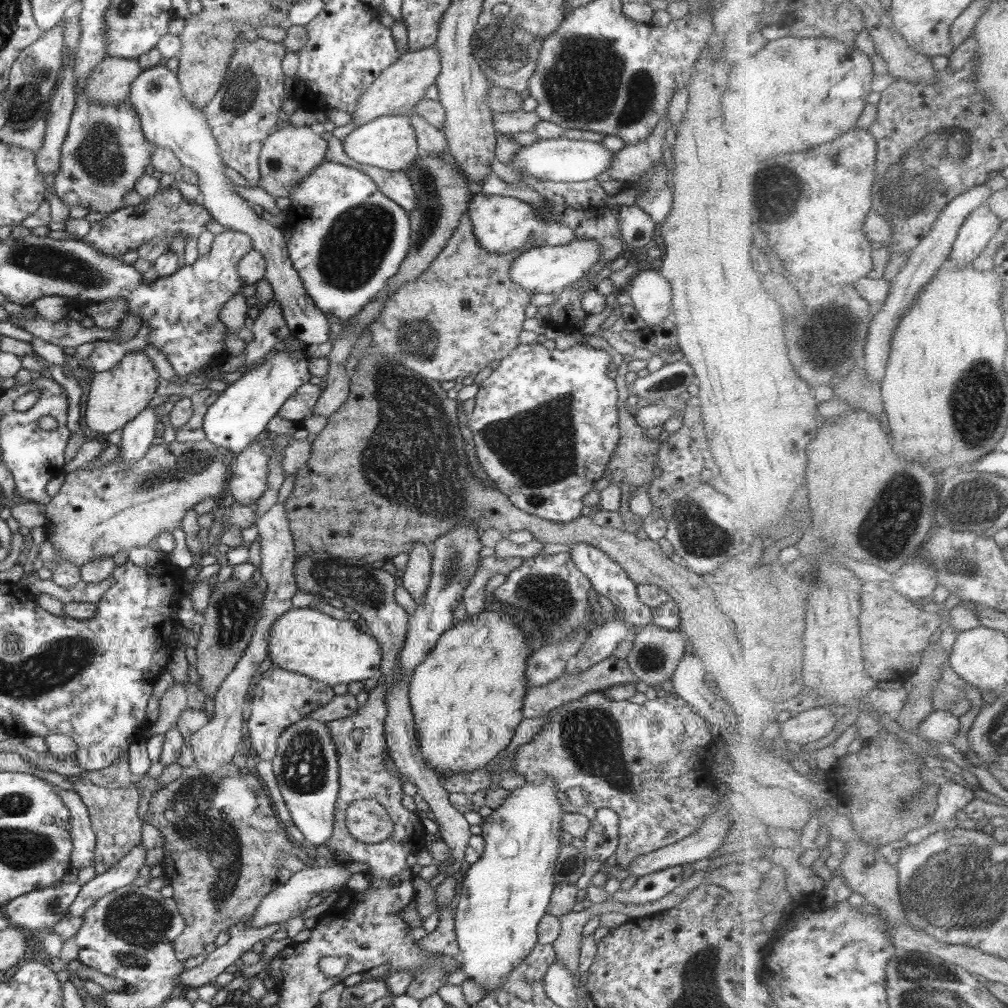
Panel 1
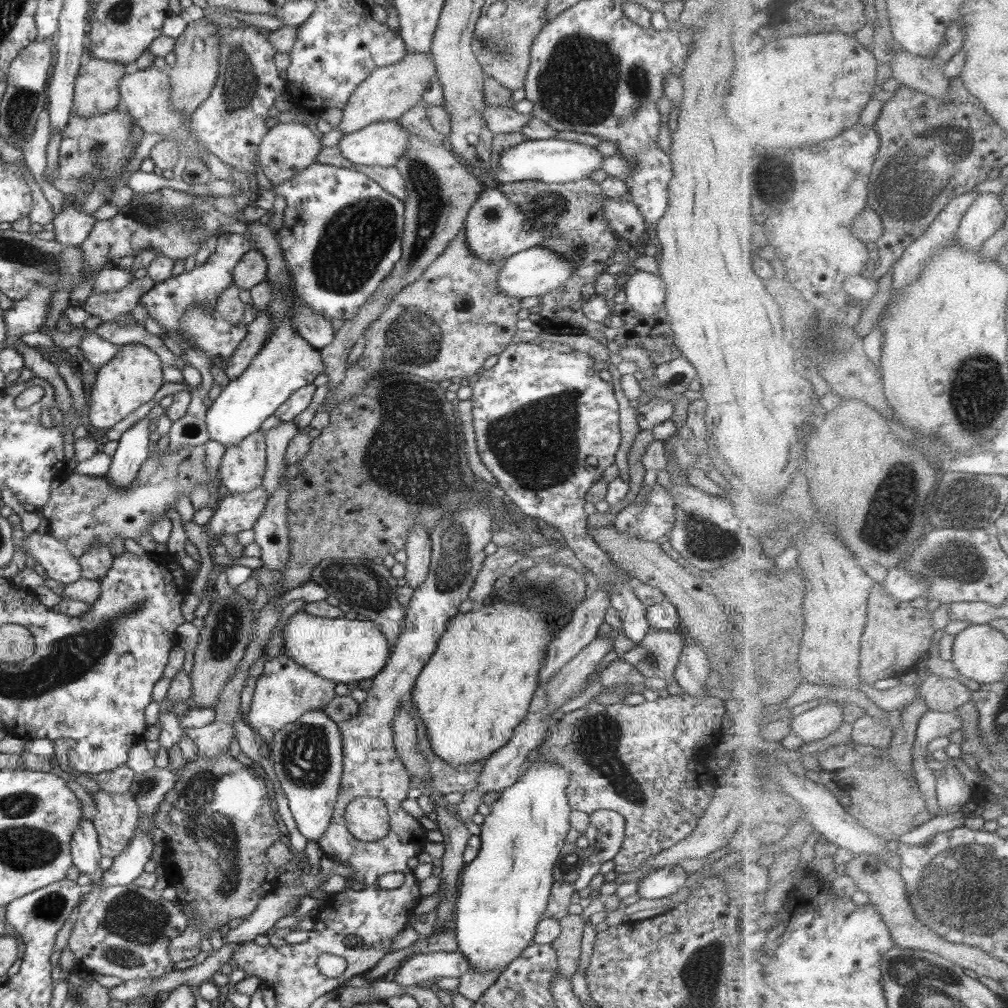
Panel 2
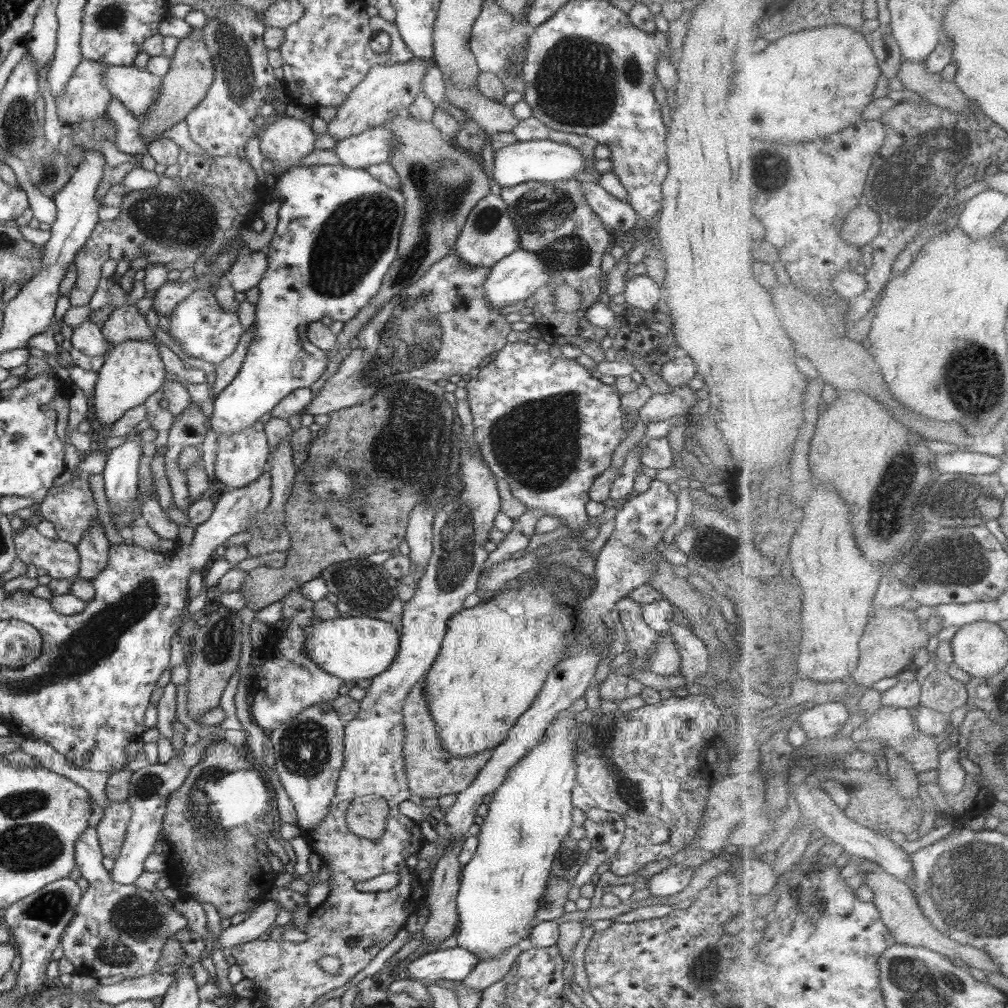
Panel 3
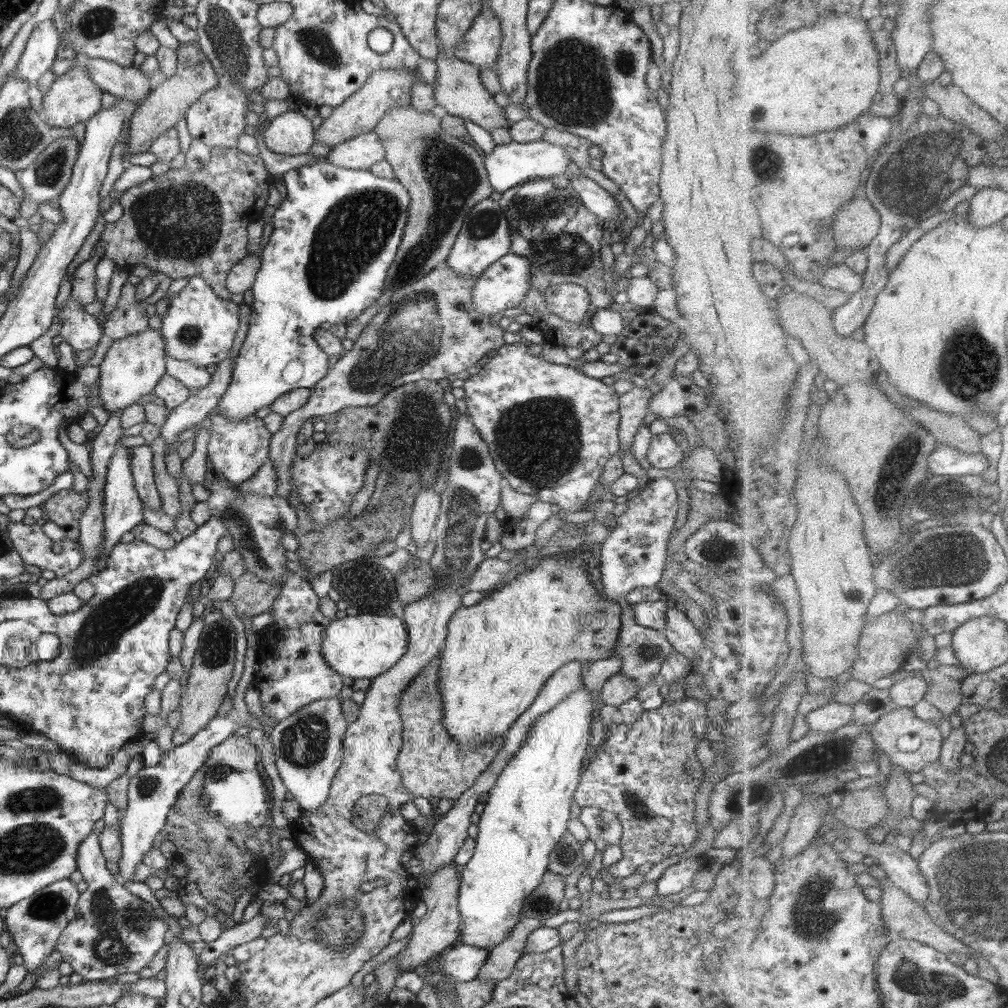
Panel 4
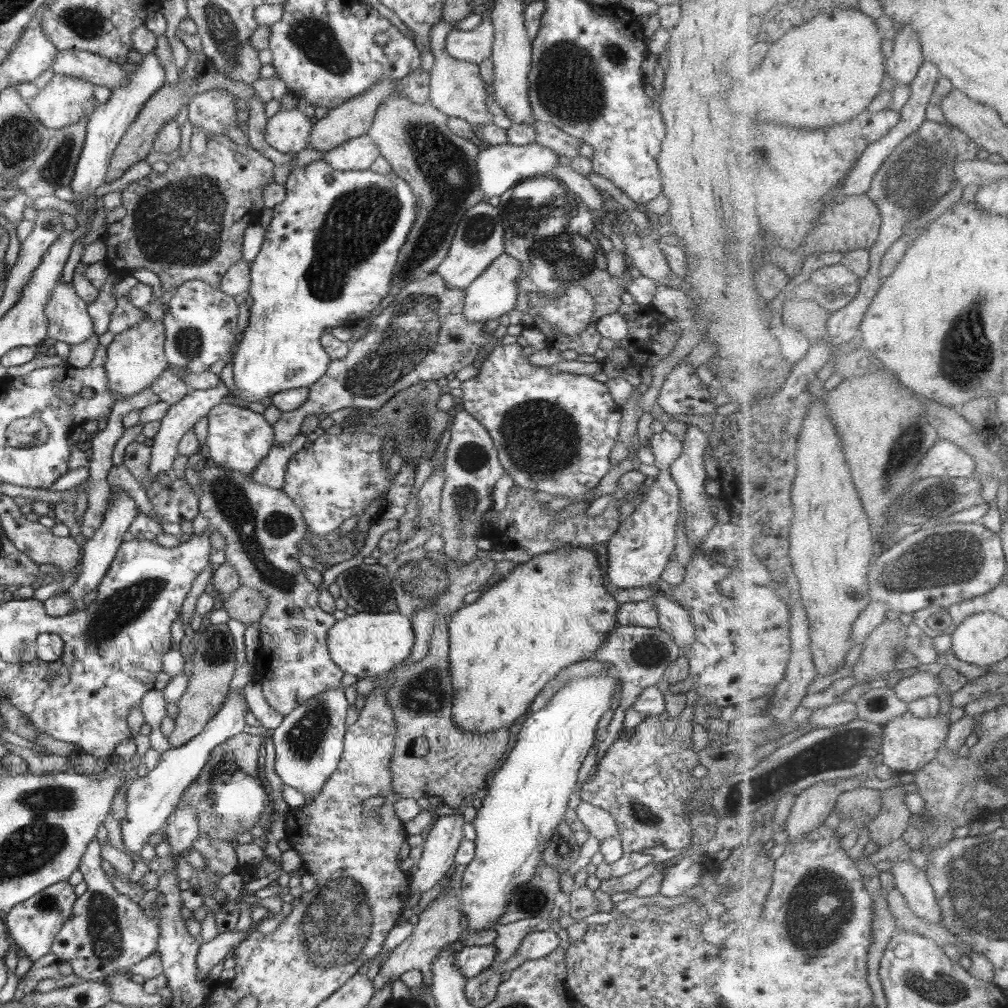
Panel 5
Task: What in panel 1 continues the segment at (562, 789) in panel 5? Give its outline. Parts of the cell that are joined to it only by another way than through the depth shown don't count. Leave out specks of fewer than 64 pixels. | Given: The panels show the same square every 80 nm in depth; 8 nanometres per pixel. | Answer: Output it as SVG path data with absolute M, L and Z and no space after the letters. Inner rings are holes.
M548 779L548 781L542 781L542 783L526 782L522 787L518 787L514 791L511 791L511 795L506 799L506 802L502 803L502 806L498 807L498 810L493 810L488 817L483 818L483 822L481 824L481 835L485 840L483 855L478 859L478 862L470 865L466 875L464 876L464 881L462 882L462 890L458 890L458 893L461 894L461 896L458 896L458 904L456 904L456 910L454 910L454 912L457 946L461 950L461 968L468 979L472 979L474 983L482 985L482 989L486 991L486 994L490 993L490 991L494 991L494 989L498 989L498 987L504 983L506 975L508 975L510 971L514 970L515 967L522 964L527 955L531 953L534 945L539 943L537 941L537 926L540 919L547 913L547 906L550 902L553 888L556 885L554 880L554 871L556 859L558 858L560 847L562 846L559 834L563 831L562 823L560 821L564 812L561 802L558 800L555 788L556 783L554 783L554 779Z

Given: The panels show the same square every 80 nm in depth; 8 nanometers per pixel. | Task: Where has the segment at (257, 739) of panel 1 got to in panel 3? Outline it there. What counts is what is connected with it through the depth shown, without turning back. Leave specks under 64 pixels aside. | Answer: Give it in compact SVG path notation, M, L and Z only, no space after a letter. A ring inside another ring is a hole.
M299 586L299 588L295 588L294 590L287 592L286 601L284 601L284 605L282 605L282 614L283 614L282 618L285 618L289 622L289 626L287 630L283 633L282 637L280 637L279 634L276 634L278 630L271 629L270 640L272 644L275 645L275 646L272 646L272 648L274 648L274 650L272 650L272 658L260 666L260 672L256 673L256 675L254 676L254 683L250 686L251 691L253 691L253 701L251 702L251 706L249 707L249 712L251 713L253 722L256 725L258 725L260 728L262 728L266 733L272 730L276 730L278 726L280 726L284 722L288 722L291 718L296 718L297 714L300 714L302 710L304 710L305 708L308 708L309 706L314 706L322 702L333 701L339 695L339 688L344 684L343 680L340 680L339 678L336 678L331 674L328 674L323 670L320 670L320 667L314 661L310 660L309 655L307 654L307 649L305 648L305 644L307 643L307 640L308 640L307 633L309 632L309 630L305 630L305 629L309 629L311 626L314 626L314 624L318 624L318 622L322 622L322 620L318 619L318 616L314 614L314 611L313 611L314 603L309 599L306 599L306 597L301 597L300 595L298 595L297 592L301 588L302 586Z

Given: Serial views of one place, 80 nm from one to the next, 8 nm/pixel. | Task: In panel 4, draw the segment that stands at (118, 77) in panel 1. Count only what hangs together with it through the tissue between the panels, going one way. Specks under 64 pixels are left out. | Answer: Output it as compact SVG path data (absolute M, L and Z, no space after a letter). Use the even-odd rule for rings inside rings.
M72 68L68 73L53 80L52 88L43 97L43 107L40 115L48 126L58 128L70 128L78 122L87 122L97 112L102 110L102 90L90 80L88 72L78 68Z

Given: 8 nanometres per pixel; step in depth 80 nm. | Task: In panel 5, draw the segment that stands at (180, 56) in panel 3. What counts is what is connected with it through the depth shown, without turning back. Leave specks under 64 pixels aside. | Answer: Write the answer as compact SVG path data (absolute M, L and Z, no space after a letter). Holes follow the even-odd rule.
M189 50L188 62L179 72L178 81L174 84L165 84L156 94L150 96L141 108L138 116L134 119L134 122L131 122L126 129L110 160L105 182L111 183L113 180L120 178L128 170L129 166L146 159L154 151L154 140L160 132L161 126L173 118L176 119L180 108L187 106L189 101L193 100L196 95L209 92L210 90L226 89L226 91L230 90L230 94L232 92L233 96L234 88L238 90L236 92L238 98L246 99L246 86L244 84L238 86L236 82L228 82L225 76L222 76L220 72L215 70L212 62L209 61L202 51L192 52L192 50Z

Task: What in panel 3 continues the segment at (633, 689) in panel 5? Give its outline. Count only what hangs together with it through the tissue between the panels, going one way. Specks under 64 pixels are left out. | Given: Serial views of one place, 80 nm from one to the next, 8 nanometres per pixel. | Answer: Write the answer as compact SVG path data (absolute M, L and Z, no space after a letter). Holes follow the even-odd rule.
M628 595L618 600L615 608L618 609L626 635L625 650L635 656L628 665L633 671L646 671L649 658L655 653L656 640L660 634L648 627L641 613L641 604Z

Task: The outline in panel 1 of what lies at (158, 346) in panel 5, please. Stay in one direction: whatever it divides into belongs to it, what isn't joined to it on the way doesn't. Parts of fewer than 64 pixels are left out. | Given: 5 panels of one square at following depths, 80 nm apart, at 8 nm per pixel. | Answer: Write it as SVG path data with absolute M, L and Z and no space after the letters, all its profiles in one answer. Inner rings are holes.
M144 349L128 353L112 370L95 373L86 400L86 426L100 434L110 434L123 429L127 422L149 406L150 400L156 395L158 377L160 376Z

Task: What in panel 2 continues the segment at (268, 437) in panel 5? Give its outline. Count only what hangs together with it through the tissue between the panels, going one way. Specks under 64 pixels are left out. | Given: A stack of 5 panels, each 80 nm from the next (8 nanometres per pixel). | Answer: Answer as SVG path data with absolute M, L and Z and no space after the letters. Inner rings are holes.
M259 430L241 440L238 444L226 446L226 452L217 470L217 481L228 488L231 495L250 493L252 490L260 487L267 463L266 449L265 434Z

